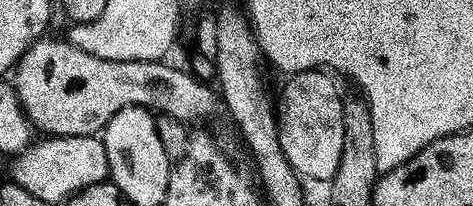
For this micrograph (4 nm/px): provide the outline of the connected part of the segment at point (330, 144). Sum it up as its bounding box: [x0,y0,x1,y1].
[276,69,345,182]

